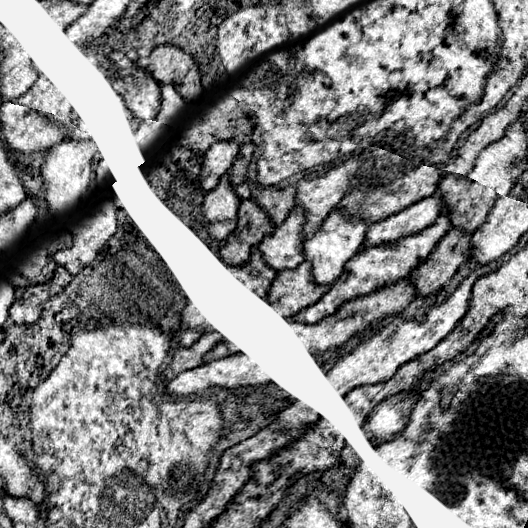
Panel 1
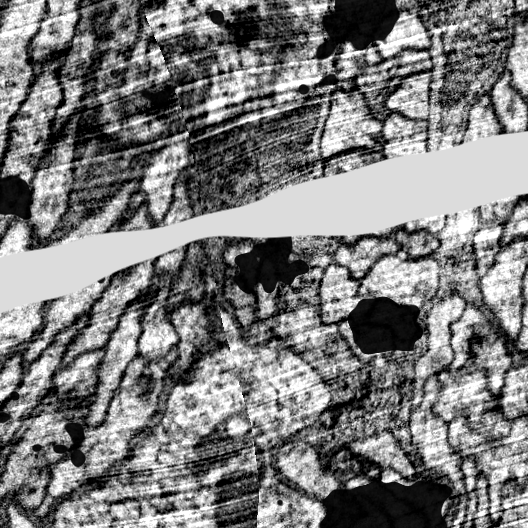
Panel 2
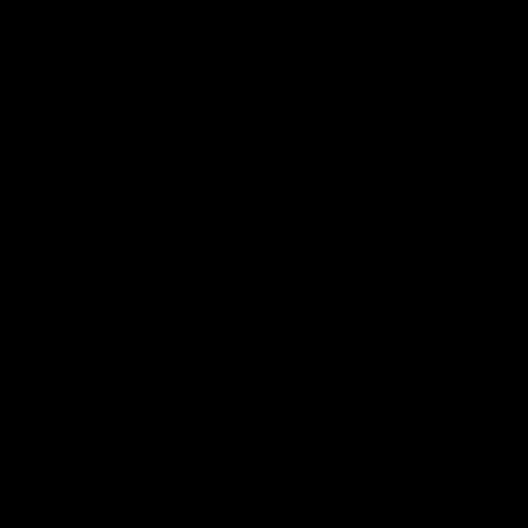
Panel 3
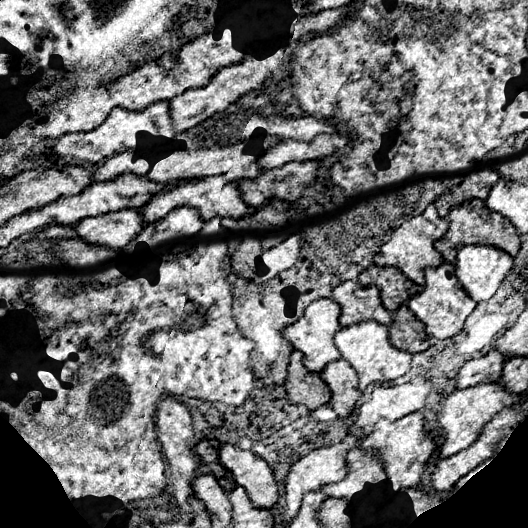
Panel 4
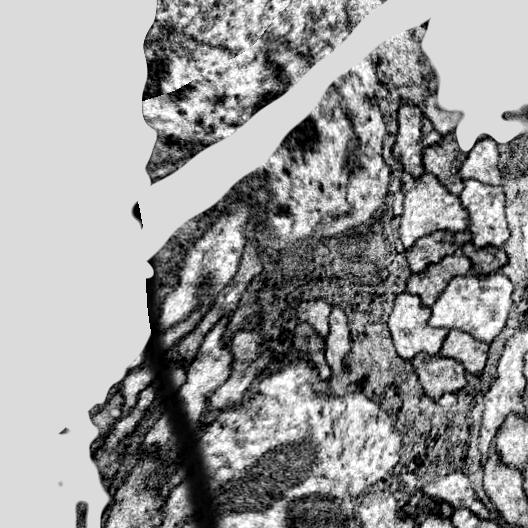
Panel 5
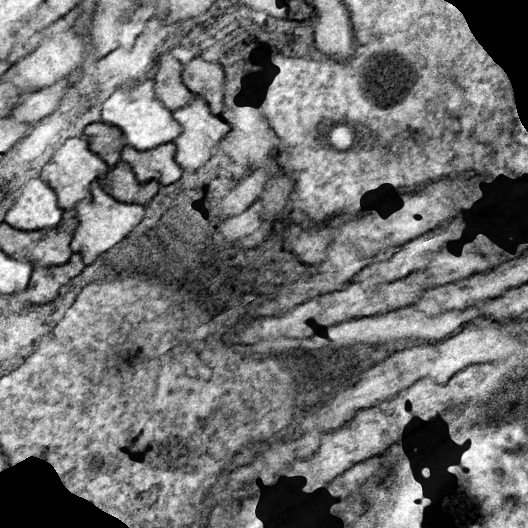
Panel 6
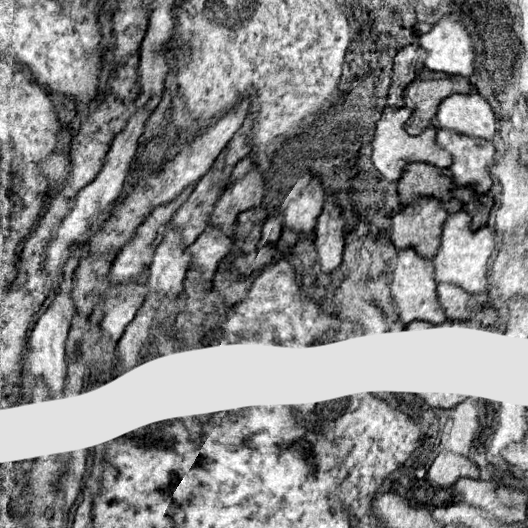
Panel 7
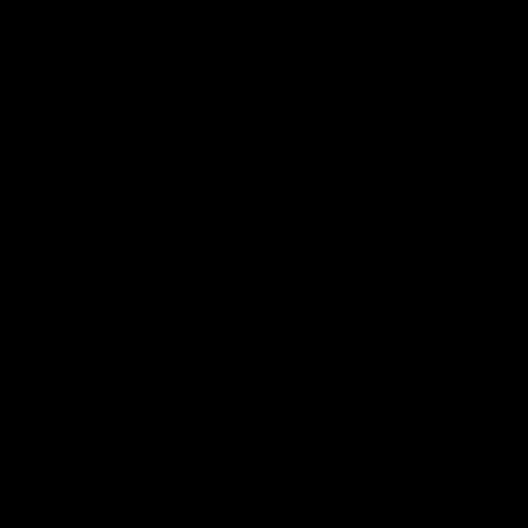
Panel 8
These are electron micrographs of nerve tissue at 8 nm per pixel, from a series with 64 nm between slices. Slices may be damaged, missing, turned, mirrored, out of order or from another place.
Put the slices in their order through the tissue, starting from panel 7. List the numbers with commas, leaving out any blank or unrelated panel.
7, 1, 4, 6, 2, 5

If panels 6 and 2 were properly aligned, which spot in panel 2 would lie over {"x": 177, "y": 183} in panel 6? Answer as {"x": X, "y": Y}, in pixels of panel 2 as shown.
{"x": 332, "y": 252}

